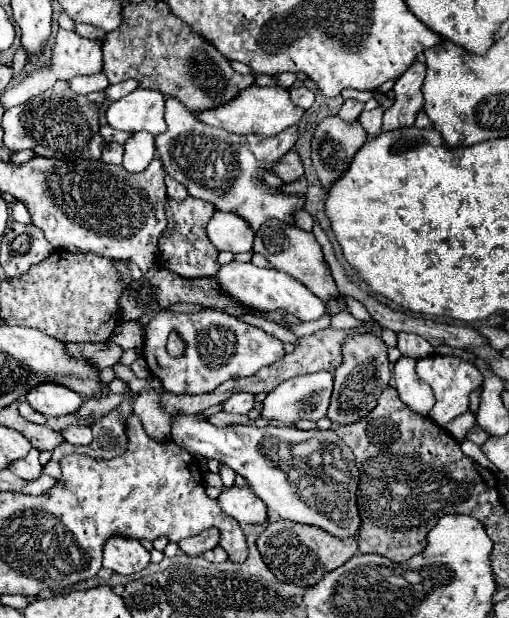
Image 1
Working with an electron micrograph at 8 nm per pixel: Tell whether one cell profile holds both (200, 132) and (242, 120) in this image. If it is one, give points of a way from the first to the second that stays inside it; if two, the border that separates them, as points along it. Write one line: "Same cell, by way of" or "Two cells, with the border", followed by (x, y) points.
Two cells, with the border (196, 116), (206, 125), (220, 128), (225, 132), (237, 133), (238, 135), (275, 137), (290, 127), (298, 126)

